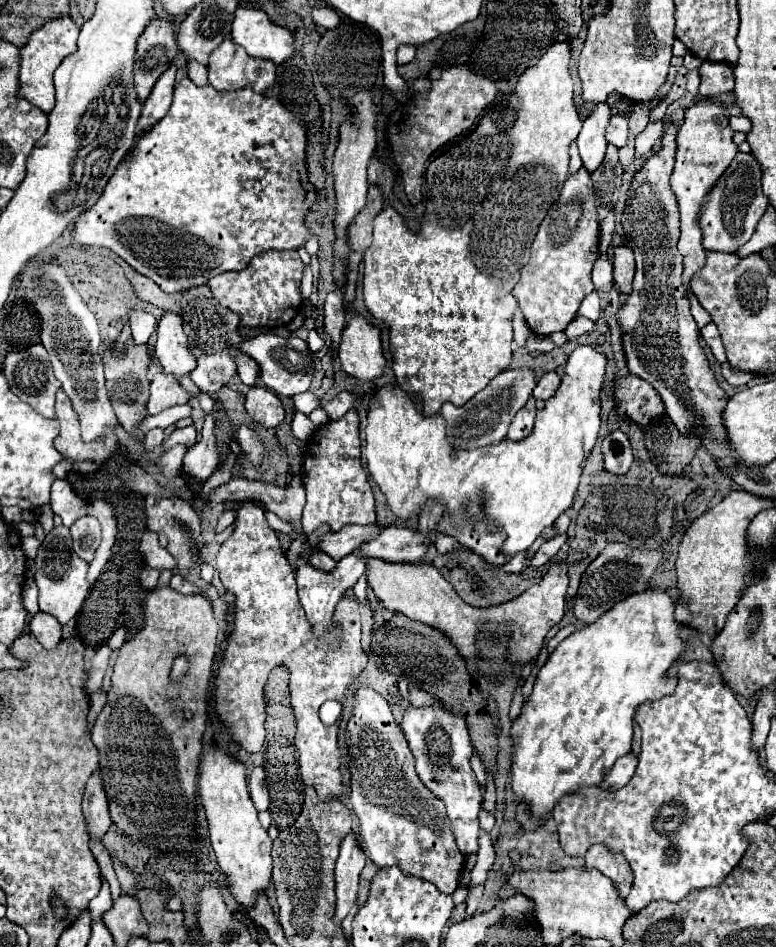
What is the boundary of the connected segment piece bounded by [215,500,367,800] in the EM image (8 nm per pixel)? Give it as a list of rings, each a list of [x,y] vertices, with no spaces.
[[[249,500],[243,502],[243,506],[237,510],[235,530],[233,530],[233,534],[231,534],[231,536],[221,544],[219,554],[217,554],[217,570],[219,570],[219,576],[221,576],[221,582],[223,582],[223,586],[225,586],[227,592],[235,594],[237,600],[235,600],[235,628],[233,628],[233,632],[231,632],[231,636],[229,636],[229,646],[227,646],[227,650],[225,650],[223,662],[221,662],[221,666],[219,666],[219,670],[217,670],[217,676],[215,676],[215,712],[217,712],[217,716],[219,716],[227,726],[233,728],[233,740],[235,740],[235,742],[239,742],[247,752],[261,752],[263,730],[265,730],[264,722],[266,721],[265,700],[263,700],[265,682],[267,682],[269,672],[271,672],[275,666],[279,666],[279,664],[287,666],[289,672],[291,672],[291,704],[293,704],[293,710],[295,710],[295,716],[297,716],[297,752],[299,752],[299,770],[301,770],[301,778],[303,778],[305,784],[311,784],[311,786],[317,790],[317,794],[319,794],[321,800],[339,798],[339,796],[345,792],[345,786],[343,786],[343,782],[341,782],[341,772],[339,772],[339,766],[341,766],[341,752],[339,752],[339,746],[337,746],[337,726],[325,726],[325,724],[319,720],[319,708],[321,708],[321,704],[327,702],[327,700],[343,702],[345,696],[347,696],[347,694],[351,692],[351,688],[353,688],[353,680],[355,680],[355,678],[359,676],[359,672],[367,666],[367,654],[365,654],[363,648],[361,648],[359,604],[357,604],[355,600],[343,598],[341,604],[337,606],[335,622],[341,626],[341,634],[329,634],[329,636],[323,636],[323,638],[313,636],[311,626],[309,626],[309,622],[307,622],[307,618],[305,618],[305,612],[303,612],[303,608],[301,608],[301,604],[299,604],[299,598],[297,598],[295,572],[293,572],[293,568],[289,566],[285,554],[281,554],[281,546],[279,546],[277,534],[275,534],[273,528],[269,528],[269,524],[267,524],[267,520],[265,520],[263,514],[265,514],[265,510],[263,510],[261,506],[257,506],[257,502],[249,502]]]

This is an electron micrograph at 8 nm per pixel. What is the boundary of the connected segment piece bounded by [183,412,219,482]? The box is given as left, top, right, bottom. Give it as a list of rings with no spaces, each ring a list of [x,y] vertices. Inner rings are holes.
[[[205,412],[205,424],[203,424],[201,436],[203,436],[201,442],[197,442],[197,446],[187,450],[187,454],[183,458],[183,468],[191,478],[205,482],[211,476],[211,472],[215,470],[215,466],[219,464],[215,418],[209,412]]]

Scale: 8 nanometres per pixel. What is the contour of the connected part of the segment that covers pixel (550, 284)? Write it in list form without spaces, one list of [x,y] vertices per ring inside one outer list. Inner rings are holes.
[[[585,168],[571,174],[557,198],[557,202],[549,208],[549,214],[539,226],[539,232],[531,244],[531,258],[527,266],[521,270],[521,278],[513,288],[513,294],[519,302],[519,308],[529,324],[529,328],[539,336],[549,336],[553,332],[563,332],[567,324],[577,316],[581,300],[593,292],[591,270],[599,256],[599,214],[595,206],[595,188],[591,174]]]

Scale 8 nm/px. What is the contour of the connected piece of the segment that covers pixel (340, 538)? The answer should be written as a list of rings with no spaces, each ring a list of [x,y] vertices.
[[[375,522],[375,524],[365,524],[365,526],[343,526],[339,532],[331,532],[325,534],[321,538],[321,544],[317,544],[319,550],[323,550],[325,554],[329,554],[335,562],[339,562],[341,558],[345,558],[349,552],[353,552],[355,548],[359,548],[361,544],[373,540],[379,536],[383,528]]]

